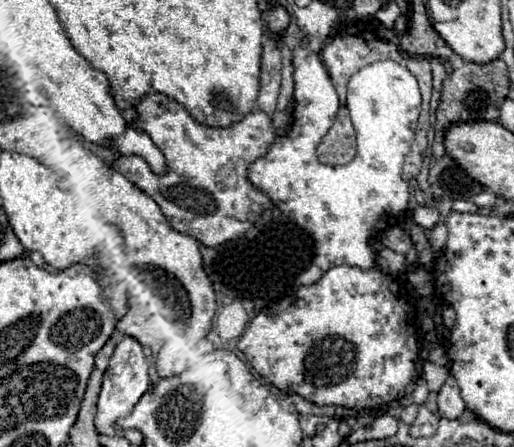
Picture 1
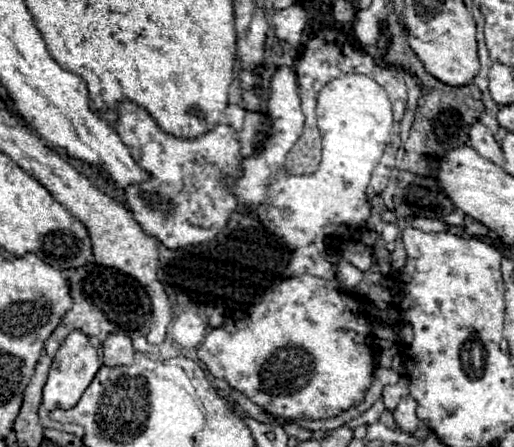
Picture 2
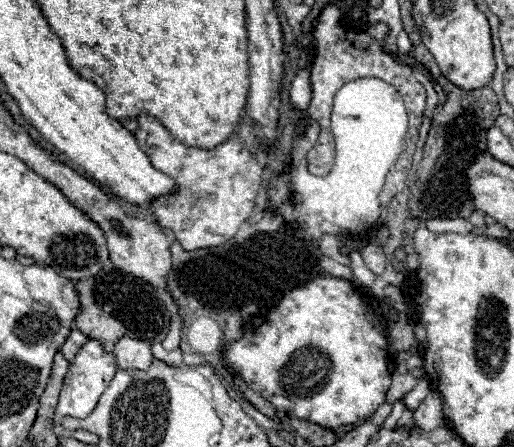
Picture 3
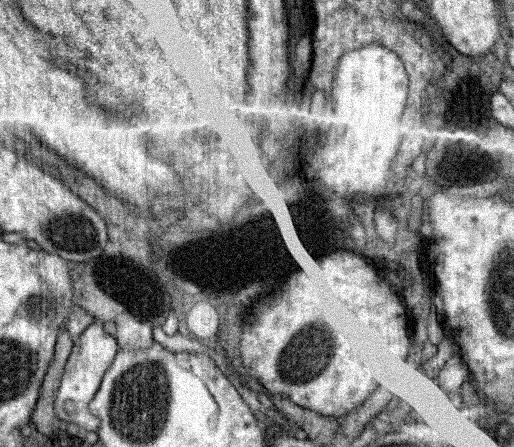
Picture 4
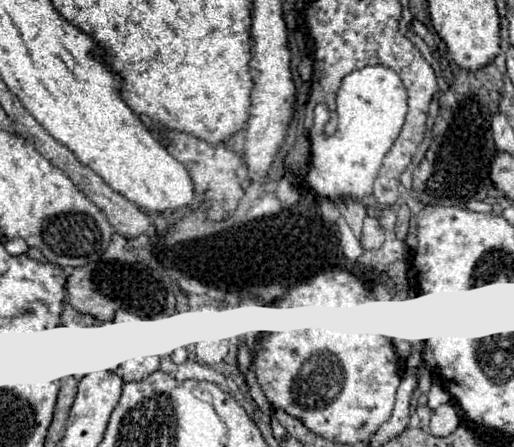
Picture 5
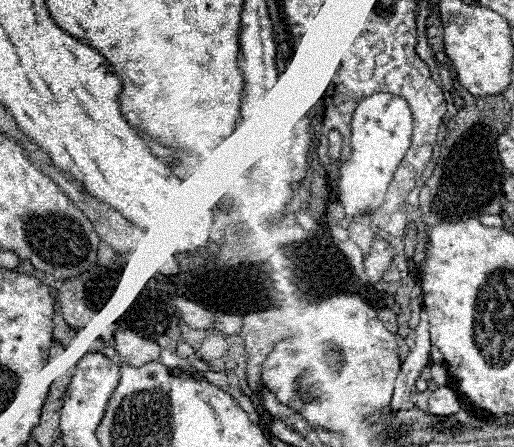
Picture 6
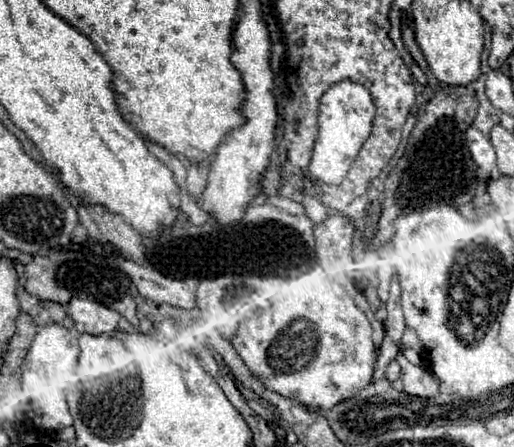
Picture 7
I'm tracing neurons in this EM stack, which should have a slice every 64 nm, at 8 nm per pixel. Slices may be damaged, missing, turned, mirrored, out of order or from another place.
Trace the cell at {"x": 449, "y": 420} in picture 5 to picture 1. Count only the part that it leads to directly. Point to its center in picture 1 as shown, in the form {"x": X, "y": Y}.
{"x": 450, "y": 404}

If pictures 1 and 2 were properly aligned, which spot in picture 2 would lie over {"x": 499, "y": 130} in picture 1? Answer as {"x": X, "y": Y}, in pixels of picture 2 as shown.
{"x": 466, "y": 151}

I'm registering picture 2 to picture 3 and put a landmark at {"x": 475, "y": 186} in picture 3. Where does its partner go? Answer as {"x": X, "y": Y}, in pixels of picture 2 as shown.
{"x": 460, "y": 184}

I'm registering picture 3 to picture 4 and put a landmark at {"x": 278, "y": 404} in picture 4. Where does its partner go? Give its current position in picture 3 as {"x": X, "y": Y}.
{"x": 282, "y": 417}

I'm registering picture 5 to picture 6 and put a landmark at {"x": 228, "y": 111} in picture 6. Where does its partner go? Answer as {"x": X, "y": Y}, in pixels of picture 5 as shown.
{"x": 244, "y": 109}

